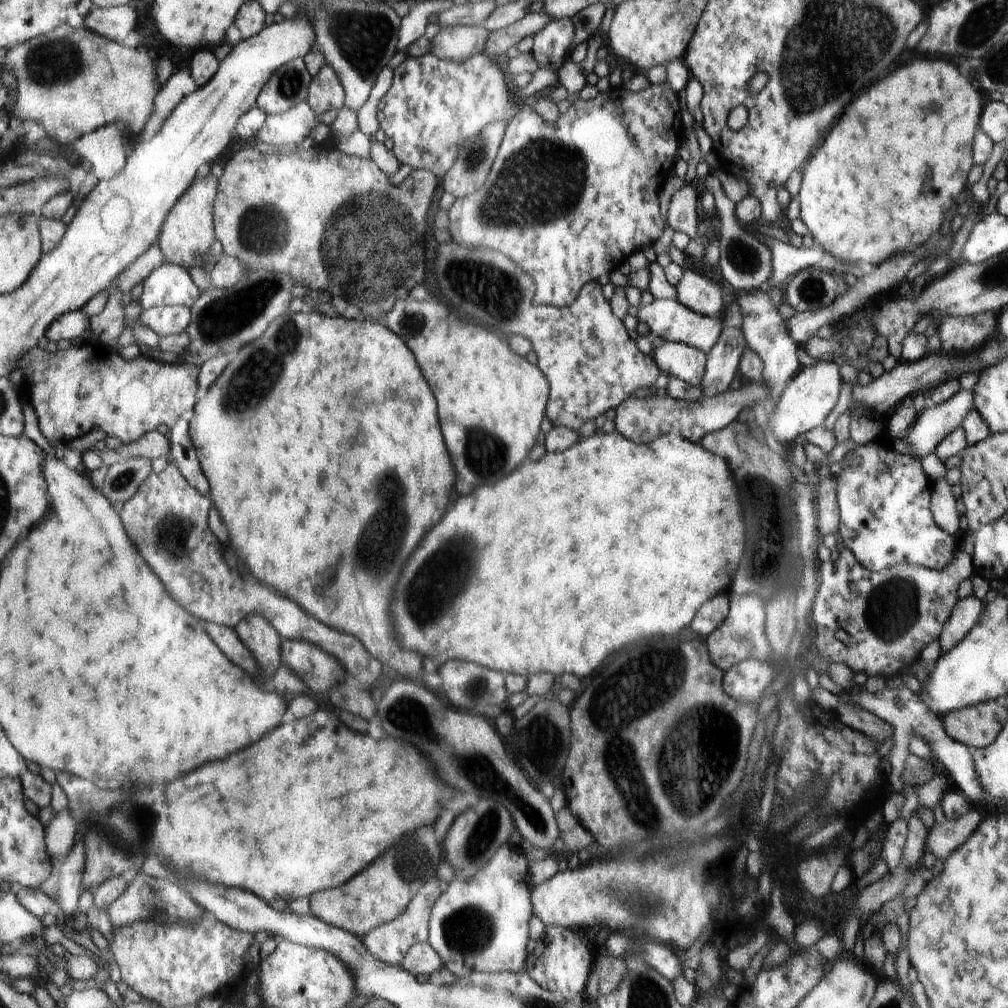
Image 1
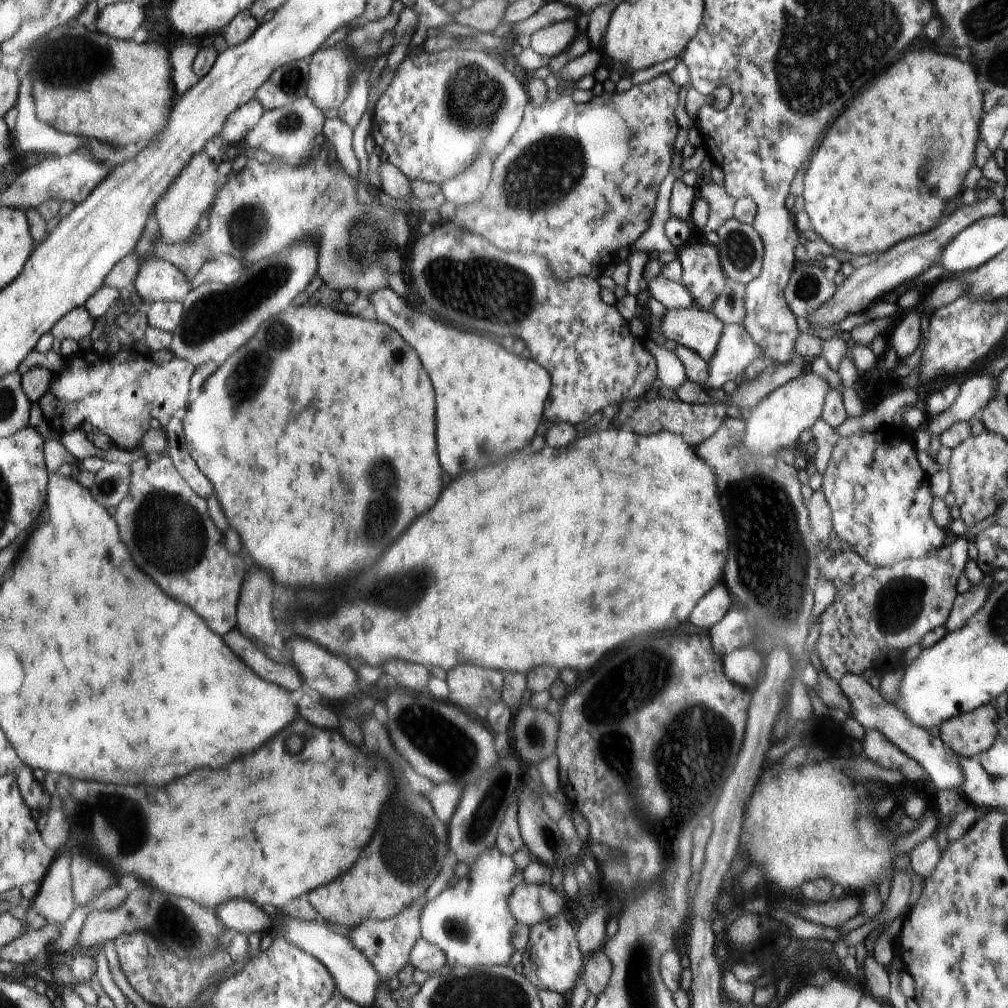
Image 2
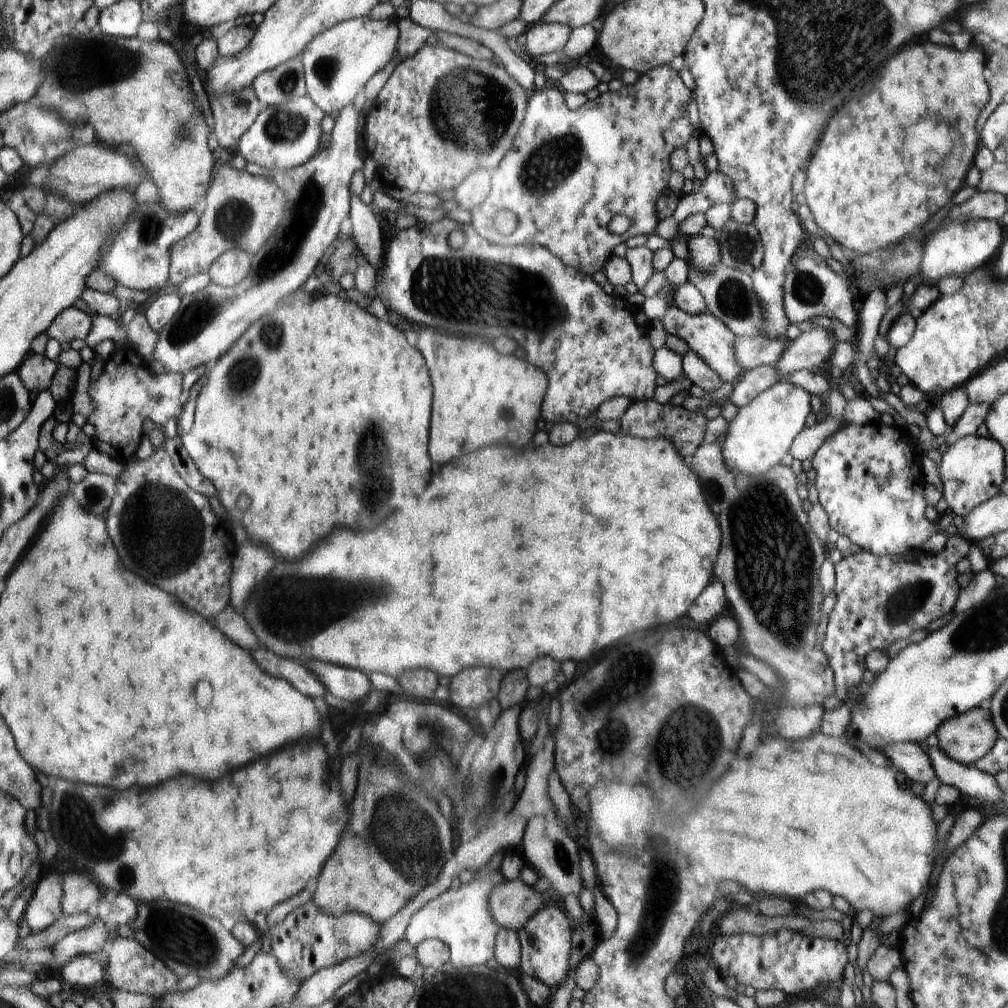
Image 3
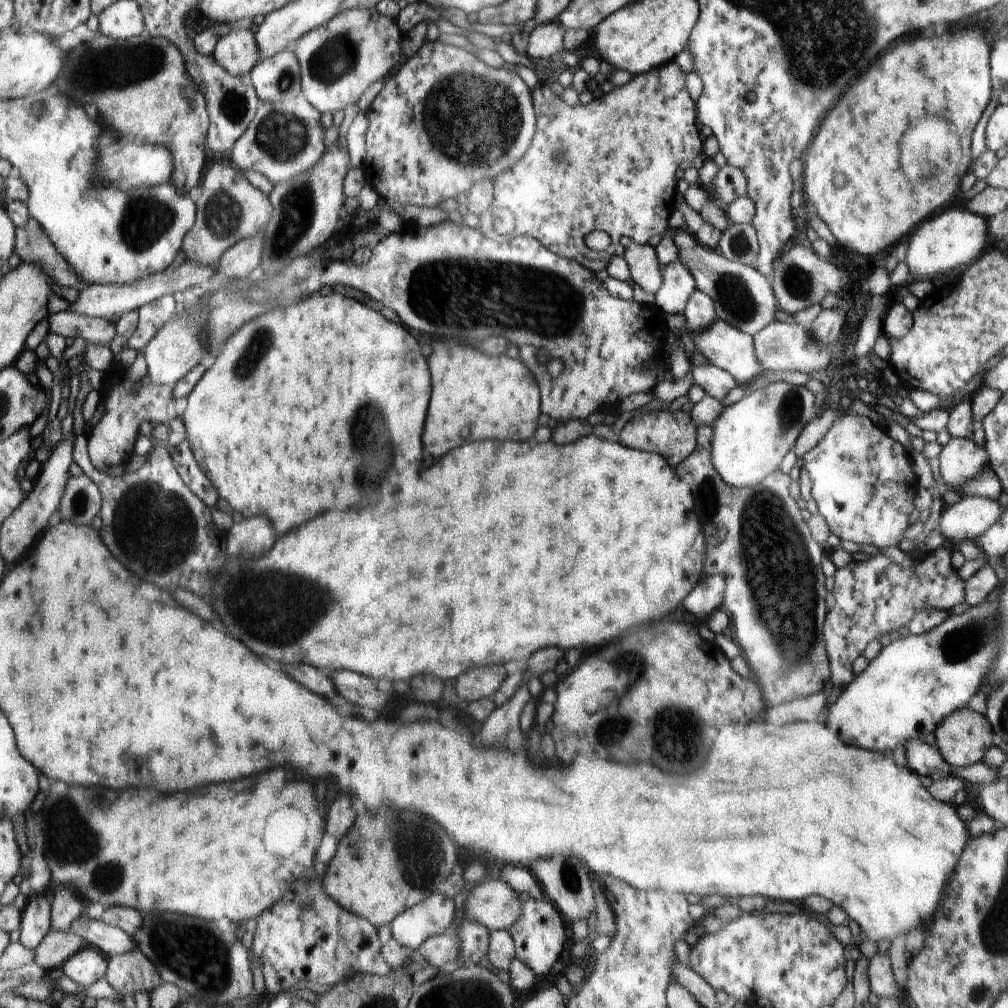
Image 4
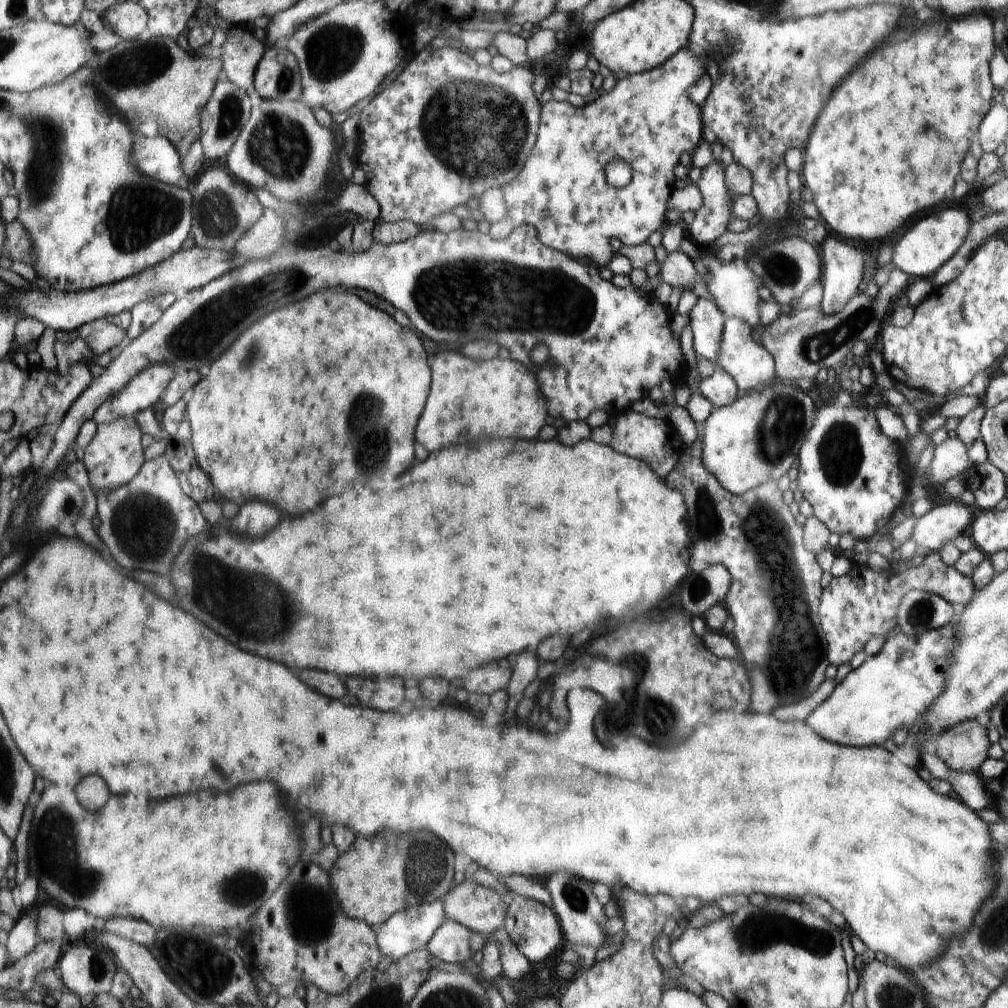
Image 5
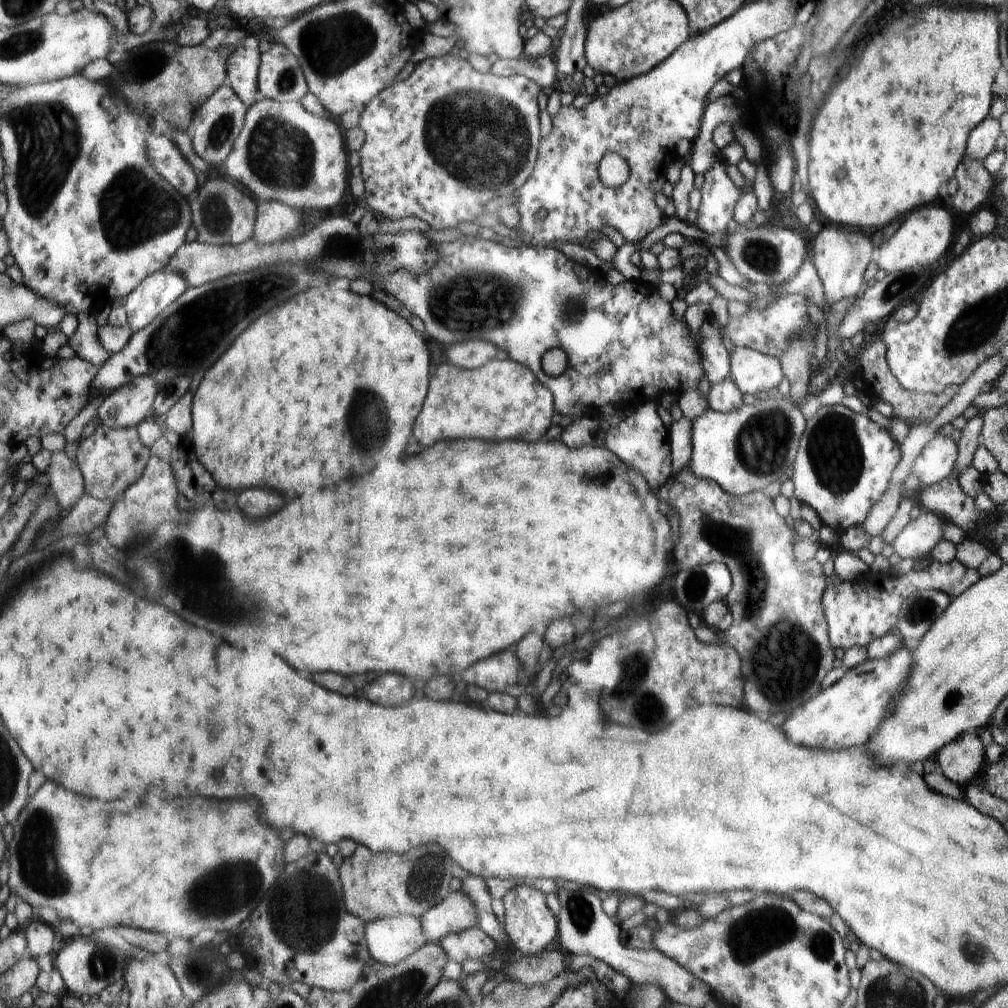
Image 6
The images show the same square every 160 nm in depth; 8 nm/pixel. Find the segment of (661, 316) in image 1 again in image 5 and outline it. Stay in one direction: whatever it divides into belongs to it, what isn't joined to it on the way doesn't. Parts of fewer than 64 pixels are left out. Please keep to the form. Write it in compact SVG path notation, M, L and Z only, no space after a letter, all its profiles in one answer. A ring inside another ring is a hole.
M736 317L725 318L717 368L724 369L736 381L740 390L746 390L746 392L759 390L777 379L772 355L755 340L751 326Z

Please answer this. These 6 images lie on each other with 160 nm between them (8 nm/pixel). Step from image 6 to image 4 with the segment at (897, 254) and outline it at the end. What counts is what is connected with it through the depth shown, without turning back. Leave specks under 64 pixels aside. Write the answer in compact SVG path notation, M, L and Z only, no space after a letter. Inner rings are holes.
M944 208L938 214L922 221L907 238L908 252L905 263L908 265L912 278L917 280L931 279L939 275L948 276L954 271L965 270L979 256L988 250L990 238L987 220L977 214Z

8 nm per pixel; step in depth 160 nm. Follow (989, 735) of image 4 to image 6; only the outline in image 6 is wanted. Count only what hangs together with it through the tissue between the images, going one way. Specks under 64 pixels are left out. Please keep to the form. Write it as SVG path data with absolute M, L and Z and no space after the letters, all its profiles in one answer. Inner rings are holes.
M966 733L946 744L935 757L943 776L961 788L976 780L985 764L985 747L975 733Z

